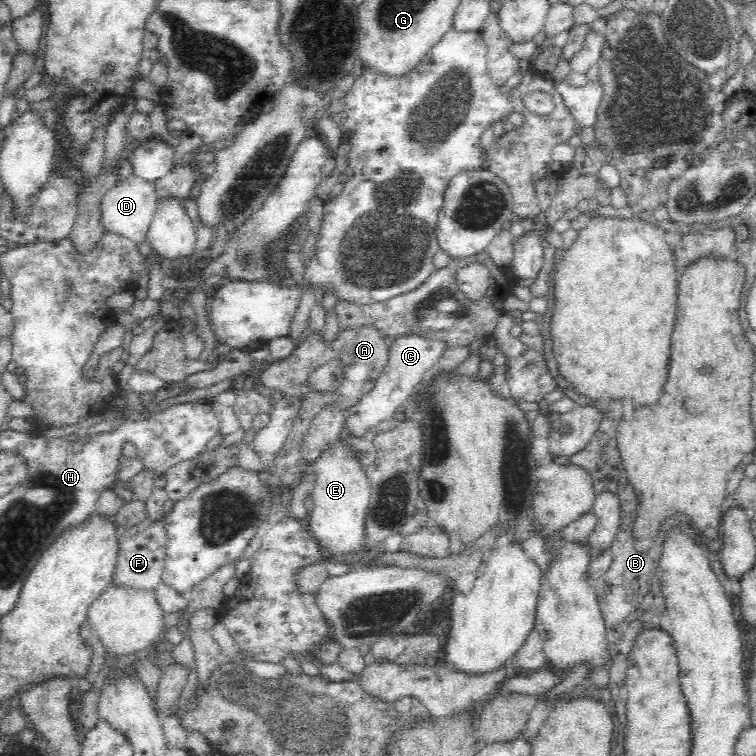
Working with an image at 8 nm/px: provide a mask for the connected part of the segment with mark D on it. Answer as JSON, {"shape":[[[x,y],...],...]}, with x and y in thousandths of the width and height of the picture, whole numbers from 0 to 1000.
{"shape":[[[175,230],[169,235],[159,237],[159,239],[153,241],[153,246],[146,249],[136,259],[134,295],[139,304],[155,307],[184,325],[193,317],[194,304],[209,265],[210,262],[205,255],[205,242],[196,241],[192,235]]]}

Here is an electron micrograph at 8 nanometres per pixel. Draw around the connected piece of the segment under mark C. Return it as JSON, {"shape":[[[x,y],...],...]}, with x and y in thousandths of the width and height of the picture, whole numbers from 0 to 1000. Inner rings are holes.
{"shape":[[[540,440],[526,442],[513,447],[515,471],[513,480],[497,503],[493,516],[489,516],[474,533],[466,534],[460,544],[460,556],[456,566],[462,575],[484,579],[484,573],[503,560],[520,554],[520,549],[529,548],[541,530],[549,515],[560,505],[560,500],[571,484],[591,463],[593,458],[586,450]]]}

